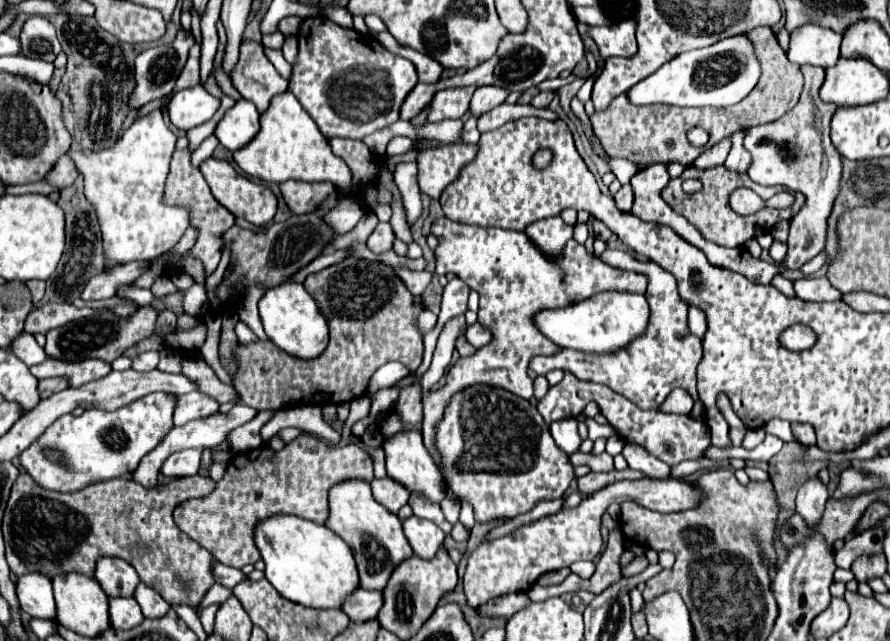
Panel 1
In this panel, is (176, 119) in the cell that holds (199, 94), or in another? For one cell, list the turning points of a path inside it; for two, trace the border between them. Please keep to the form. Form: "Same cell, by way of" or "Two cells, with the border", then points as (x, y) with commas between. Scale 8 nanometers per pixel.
Same cell, by way of (176, 117)

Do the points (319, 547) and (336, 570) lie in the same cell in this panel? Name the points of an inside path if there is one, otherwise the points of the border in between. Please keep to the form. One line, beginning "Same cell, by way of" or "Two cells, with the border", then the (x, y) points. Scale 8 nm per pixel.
Same cell, by way of (327, 559)

